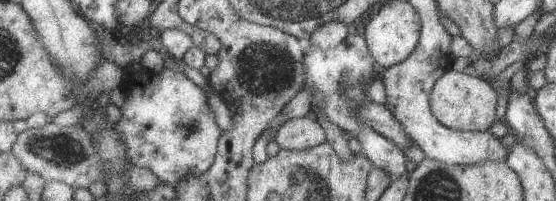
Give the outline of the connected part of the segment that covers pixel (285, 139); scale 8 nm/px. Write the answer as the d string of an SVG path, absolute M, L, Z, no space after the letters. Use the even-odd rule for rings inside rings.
M305 117L288 120L275 138L284 150L304 151L326 142L326 133L319 118Z

